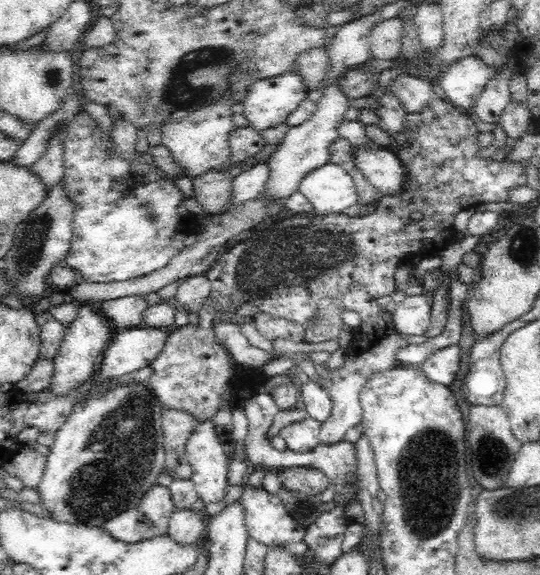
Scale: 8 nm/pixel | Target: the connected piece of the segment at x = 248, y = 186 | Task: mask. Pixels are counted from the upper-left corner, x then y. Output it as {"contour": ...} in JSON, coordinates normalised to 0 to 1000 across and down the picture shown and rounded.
{"contour":[[[496,283],[467,289],[461,296],[435,306],[428,330],[430,362],[441,355],[452,355],[459,348],[470,348],[487,332],[493,315],[498,311]]]}

